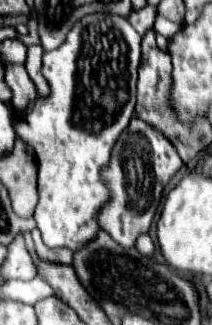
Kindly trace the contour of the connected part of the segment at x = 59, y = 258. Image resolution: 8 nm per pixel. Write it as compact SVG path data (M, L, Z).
M32 230L32 240L35 245L36 252L43 260L50 260L50 262L60 262L62 264L72 264L73 253L67 248L50 249L48 248L42 238L40 238L40 230Z

